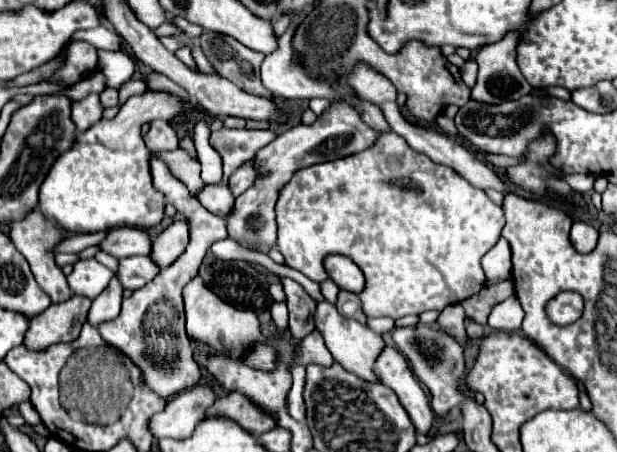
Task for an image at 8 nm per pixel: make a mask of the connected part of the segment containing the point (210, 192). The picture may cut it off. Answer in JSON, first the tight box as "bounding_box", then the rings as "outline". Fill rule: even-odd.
{"bounding_box":[196,183,234,217],"outline":[[[224,183],[218,185],[204,185],[198,193],[196,199],[214,215],[222,215],[226,217],[232,211],[234,205],[234,197],[230,193],[230,189]]]}

